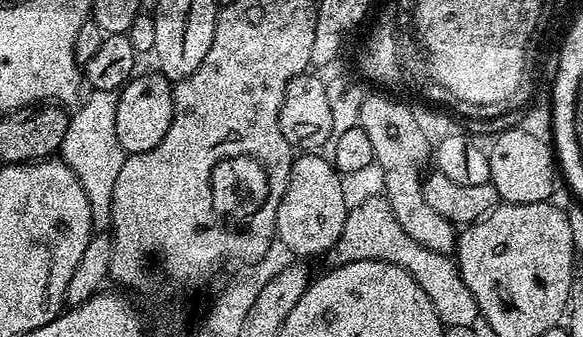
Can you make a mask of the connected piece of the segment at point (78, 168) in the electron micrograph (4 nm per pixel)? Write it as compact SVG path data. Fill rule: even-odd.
M92 91L90 95L91 97L83 105L80 103L74 109L75 113L73 111L70 113L65 138L61 142L58 155L69 166L77 182L81 182L81 190L85 190L85 198L89 198L92 225L96 229L107 230L111 227L113 186L117 186L117 174L121 174L121 166L125 159L121 142L117 142L119 97L114 92Z

